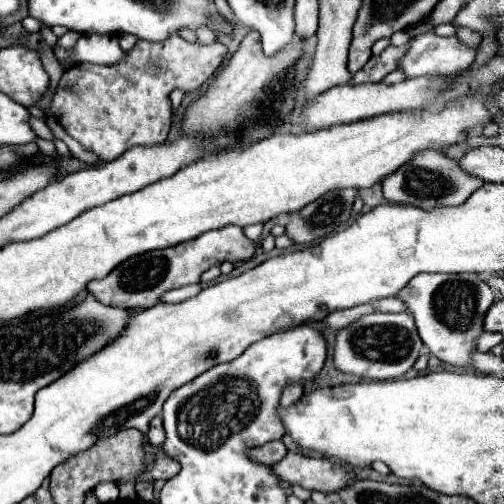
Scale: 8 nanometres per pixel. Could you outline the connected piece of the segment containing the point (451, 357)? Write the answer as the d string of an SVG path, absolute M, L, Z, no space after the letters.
M418 274L400 290L398 298L406 302L422 342L440 362L470 368L476 338L484 332L482 316L496 300L494 290L478 274Z

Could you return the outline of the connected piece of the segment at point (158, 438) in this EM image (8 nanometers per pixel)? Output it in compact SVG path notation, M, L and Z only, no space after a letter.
M156 416L152 422L150 422L150 432L148 432L148 438L150 438L150 444L152 446L160 446L164 442L164 428L162 428L162 418Z

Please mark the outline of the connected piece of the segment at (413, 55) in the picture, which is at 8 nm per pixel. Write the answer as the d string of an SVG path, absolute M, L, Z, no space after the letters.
M434 32L410 40L410 48L400 62L406 78L454 76L466 70L476 58L476 48L466 46L456 36L444 38Z

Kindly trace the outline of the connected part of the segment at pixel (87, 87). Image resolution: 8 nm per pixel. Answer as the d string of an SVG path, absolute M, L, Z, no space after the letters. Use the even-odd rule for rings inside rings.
M178 34L164 42L138 40L120 64L72 66L66 70L54 94L50 114L86 150L110 162L134 146L166 142L173 116L168 94L176 88L184 94L196 92L218 70L224 56L226 46L220 42L206 46L186 42Z

